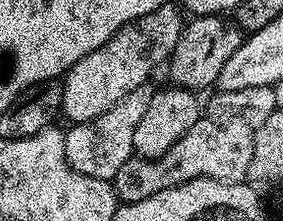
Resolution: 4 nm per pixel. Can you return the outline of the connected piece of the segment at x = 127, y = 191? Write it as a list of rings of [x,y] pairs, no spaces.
[[[197,121],[195,127],[191,127],[191,131],[187,131],[187,135],[183,135],[183,139],[179,139],[179,143],[175,143],[169,151],[163,151],[163,155],[134,155],[123,163],[123,167],[119,167],[111,182],[118,202],[139,203],[139,199],[151,199],[151,195],[159,195],[159,191],[167,191],[167,187],[200,177],[235,185],[247,175],[247,167],[251,167],[251,151],[255,151],[254,132],[254,126],[242,121]]]

